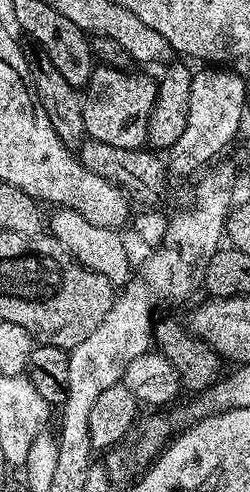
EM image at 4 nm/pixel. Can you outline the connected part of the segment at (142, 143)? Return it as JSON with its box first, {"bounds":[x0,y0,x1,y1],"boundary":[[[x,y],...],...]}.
{"bounds":[82,65,158,150],"boundary":[[[95,65],[90,73],[90,82],[84,88],[84,101],[82,103],[84,128],[86,138],[95,138],[104,144],[112,144],[112,148],[125,150],[141,150],[147,145],[146,133],[148,120],[158,95],[158,83],[146,74],[129,74],[126,70],[117,70],[114,66]]]}

